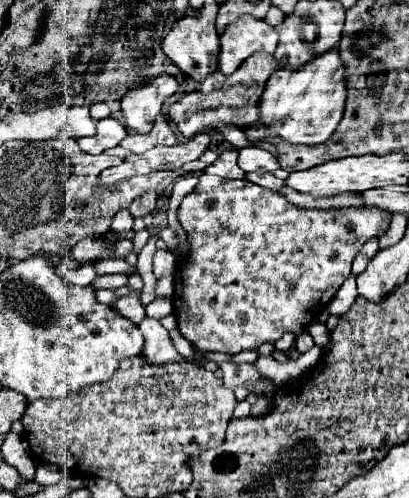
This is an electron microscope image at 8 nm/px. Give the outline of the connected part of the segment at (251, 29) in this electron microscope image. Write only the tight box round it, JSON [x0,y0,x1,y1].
[219,17,277,75]

